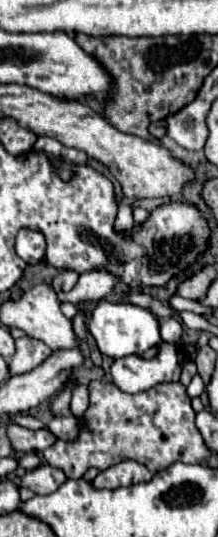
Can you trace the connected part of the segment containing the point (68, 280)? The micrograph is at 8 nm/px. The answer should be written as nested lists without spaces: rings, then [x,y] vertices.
[[[63,270],[63,272],[59,272],[59,274],[53,278],[53,288],[55,288],[55,290],[61,290],[61,292],[69,292],[69,290],[77,284],[77,278],[79,278],[77,272],[73,272],[73,270]]]

